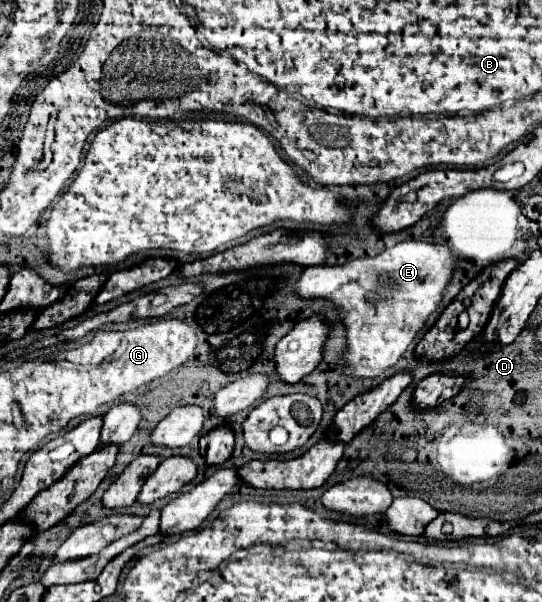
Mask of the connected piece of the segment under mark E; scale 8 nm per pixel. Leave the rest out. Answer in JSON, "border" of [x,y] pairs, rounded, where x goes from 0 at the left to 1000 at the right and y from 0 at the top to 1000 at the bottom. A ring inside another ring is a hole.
{"border":[[[744,399],[692,429],[662,429],[633,442],[566,442],[548,488],[563,495],[611,495],[629,512],[629,528],[640,542],[637,621],[688,628],[725,608],[780,548],[788,528],[817,512],[817,488],[832,472],[836,452],[839,432],[821,405]],[[699,488],[710,495],[681,495],[677,505],[677,492]]]}

